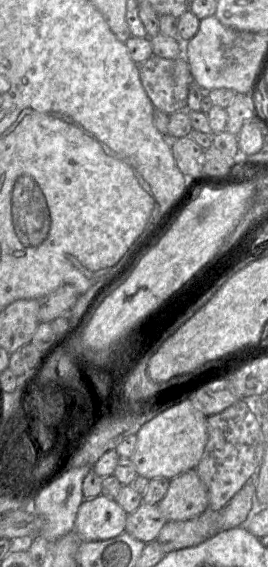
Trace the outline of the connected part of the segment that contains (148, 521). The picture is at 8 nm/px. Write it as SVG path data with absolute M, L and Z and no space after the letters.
M142 503L135 512L128 515L126 532L147 544L157 539L166 522L158 505Z

